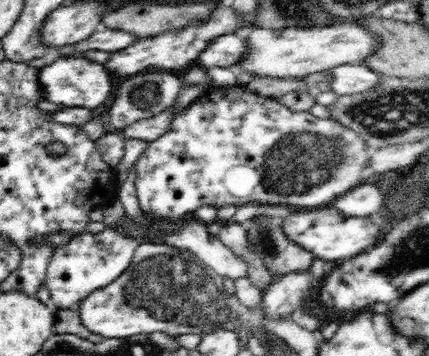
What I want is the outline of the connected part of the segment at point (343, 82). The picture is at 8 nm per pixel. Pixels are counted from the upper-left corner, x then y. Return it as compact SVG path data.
M343 65L327 70L331 83L331 91L337 96L367 93L379 85L379 73L368 66Z

